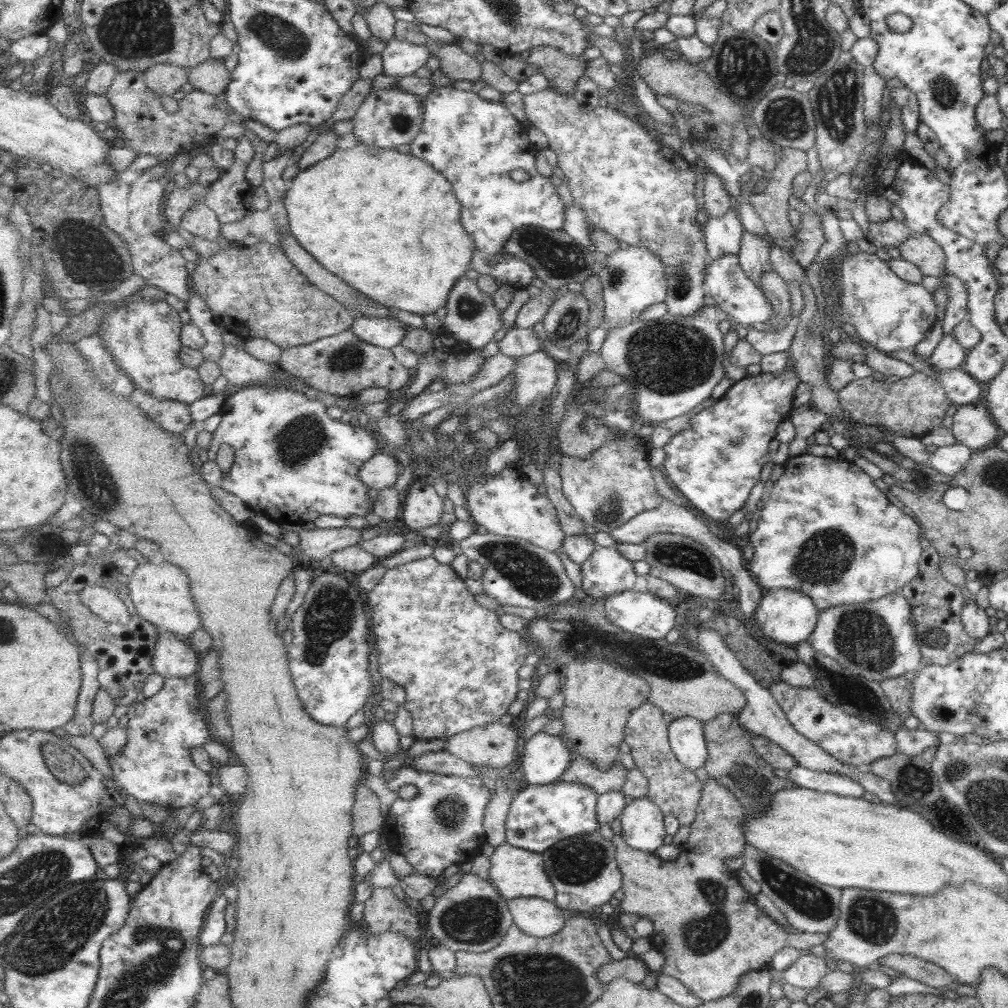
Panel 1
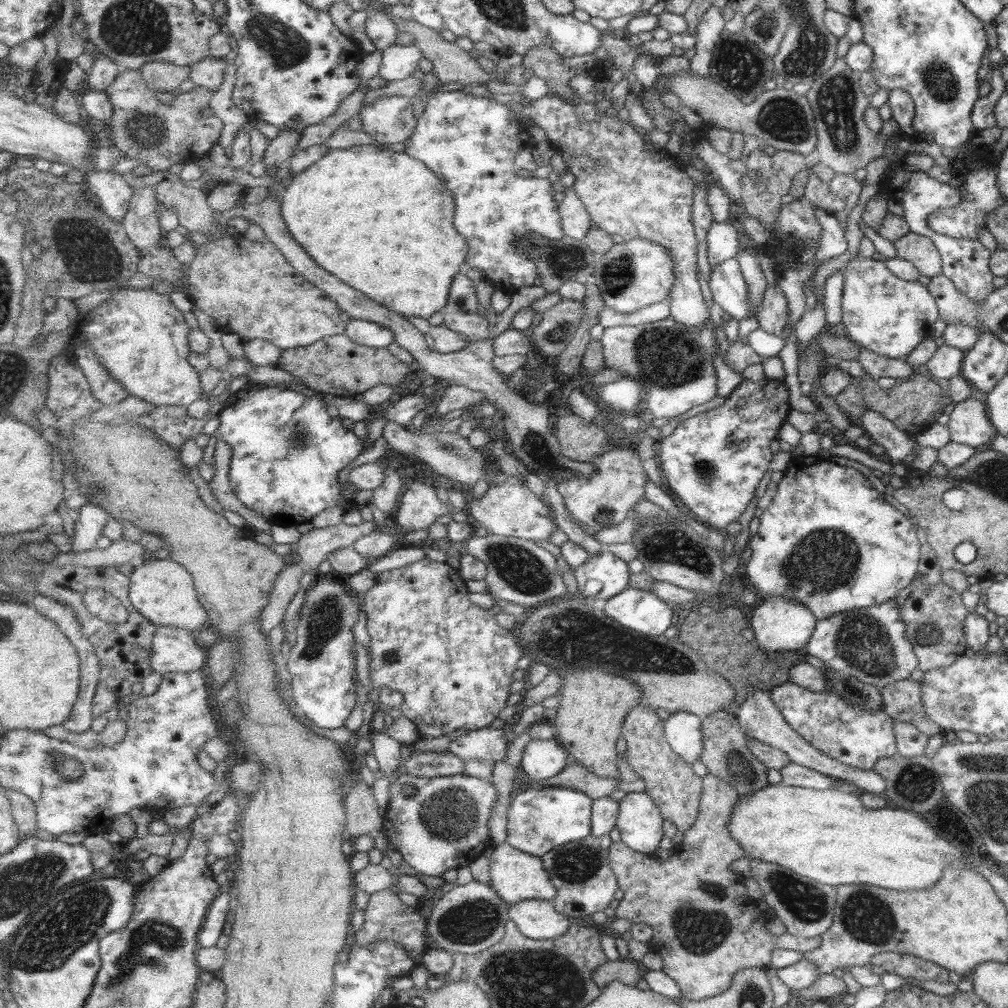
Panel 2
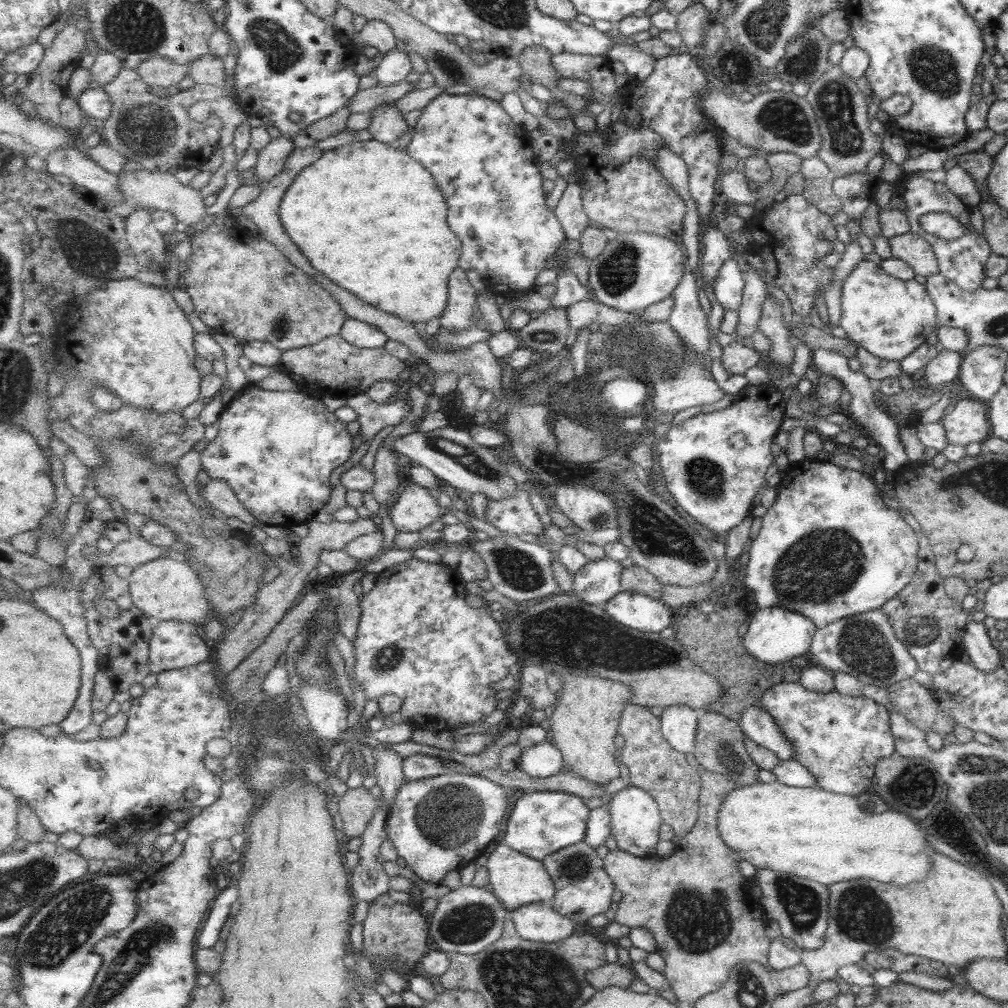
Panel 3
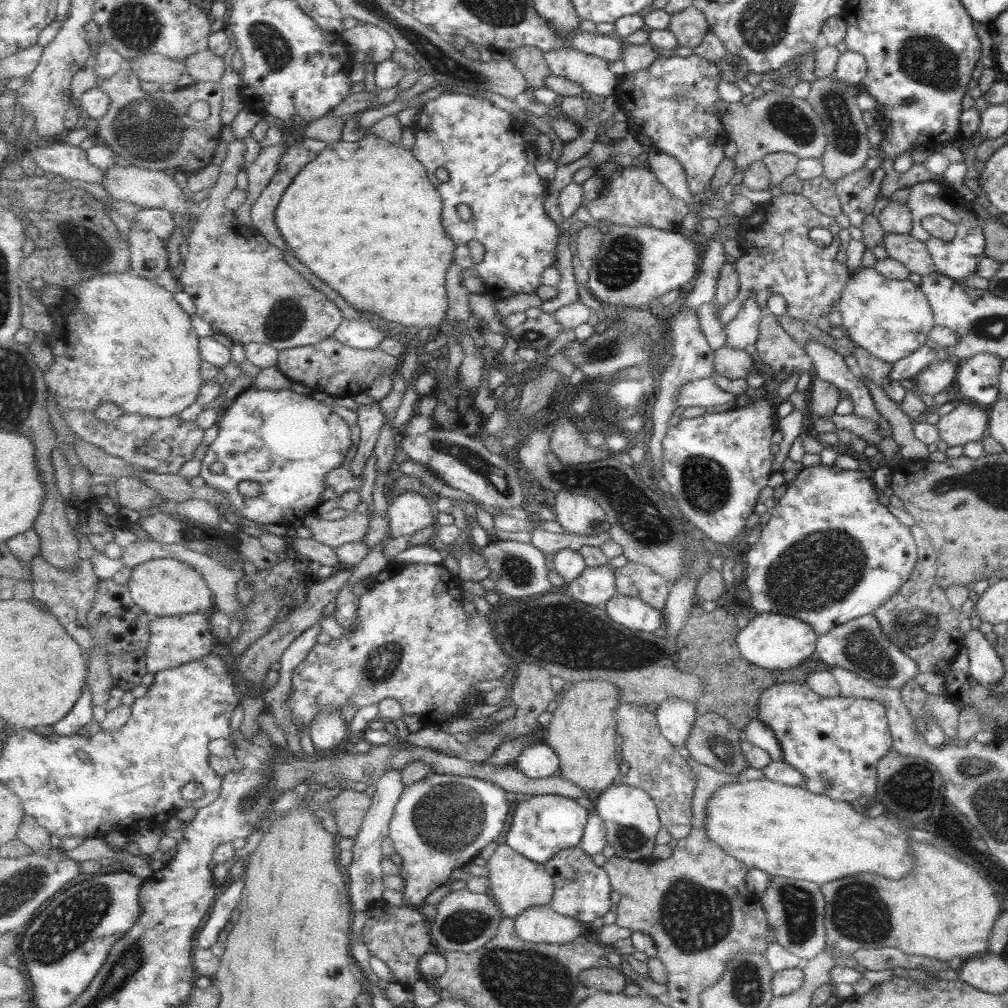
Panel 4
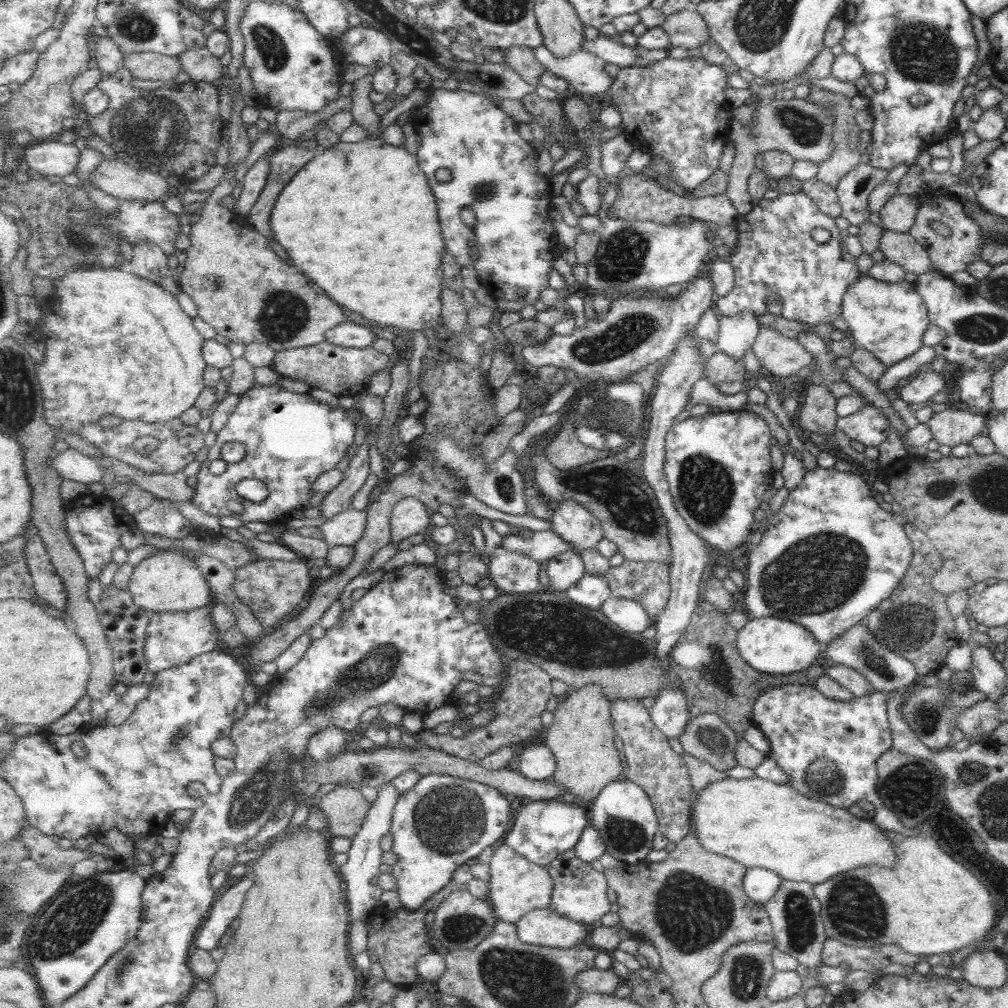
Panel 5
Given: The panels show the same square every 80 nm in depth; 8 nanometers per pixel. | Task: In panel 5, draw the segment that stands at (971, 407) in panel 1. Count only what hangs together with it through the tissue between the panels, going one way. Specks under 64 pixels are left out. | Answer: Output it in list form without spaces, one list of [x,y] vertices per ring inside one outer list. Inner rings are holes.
[[[945,409],[935,412],[926,422],[932,439],[939,445],[954,447],[967,444],[971,438],[984,433],[987,416],[970,410]]]

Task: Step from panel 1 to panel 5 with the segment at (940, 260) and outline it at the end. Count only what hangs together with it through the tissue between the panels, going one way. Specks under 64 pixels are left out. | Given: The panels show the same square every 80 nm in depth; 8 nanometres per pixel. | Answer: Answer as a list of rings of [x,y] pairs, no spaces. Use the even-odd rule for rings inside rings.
[[[883,229],[878,250],[885,259],[898,264],[906,272],[920,275],[933,270],[923,245],[917,244],[907,233]]]

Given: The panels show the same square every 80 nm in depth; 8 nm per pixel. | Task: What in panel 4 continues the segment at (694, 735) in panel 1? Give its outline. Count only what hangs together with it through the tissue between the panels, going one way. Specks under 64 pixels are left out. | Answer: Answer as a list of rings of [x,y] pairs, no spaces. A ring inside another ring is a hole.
[[[669,697],[658,705],[655,713],[663,736],[675,746],[686,746],[699,716],[695,703]]]

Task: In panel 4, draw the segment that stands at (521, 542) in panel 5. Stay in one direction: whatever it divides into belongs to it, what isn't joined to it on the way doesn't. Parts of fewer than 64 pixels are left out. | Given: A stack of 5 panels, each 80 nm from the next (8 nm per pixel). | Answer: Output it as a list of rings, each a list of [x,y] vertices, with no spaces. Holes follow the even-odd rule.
[[[537,526],[531,532],[531,543],[539,551],[551,557],[565,548],[579,551],[583,546],[600,547],[603,545],[603,542],[609,539],[611,539],[611,535],[608,531],[602,532],[601,534],[594,534],[593,536],[583,536],[574,532],[549,532]]]

